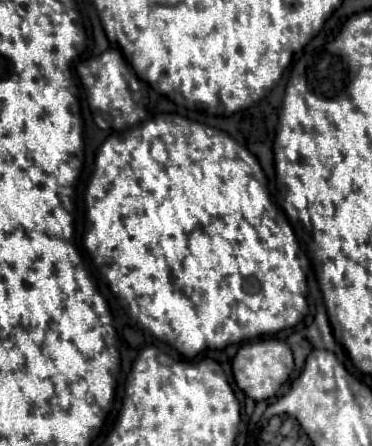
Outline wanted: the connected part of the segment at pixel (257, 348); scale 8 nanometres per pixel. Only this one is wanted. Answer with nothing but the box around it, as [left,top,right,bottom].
[232,339,294,401]

